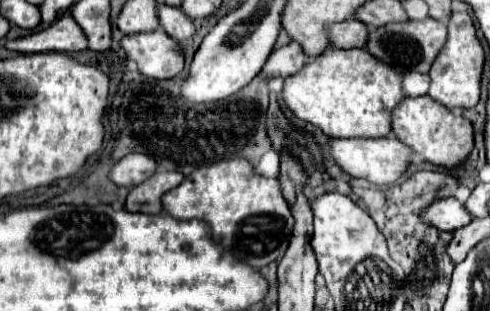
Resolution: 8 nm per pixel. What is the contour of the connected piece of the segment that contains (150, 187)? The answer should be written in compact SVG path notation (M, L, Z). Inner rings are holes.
M159 171L149 181L143 181L141 185L133 187L127 195L125 209L131 213L161 213L161 195L169 189L177 187L183 181L183 173L179 171Z

